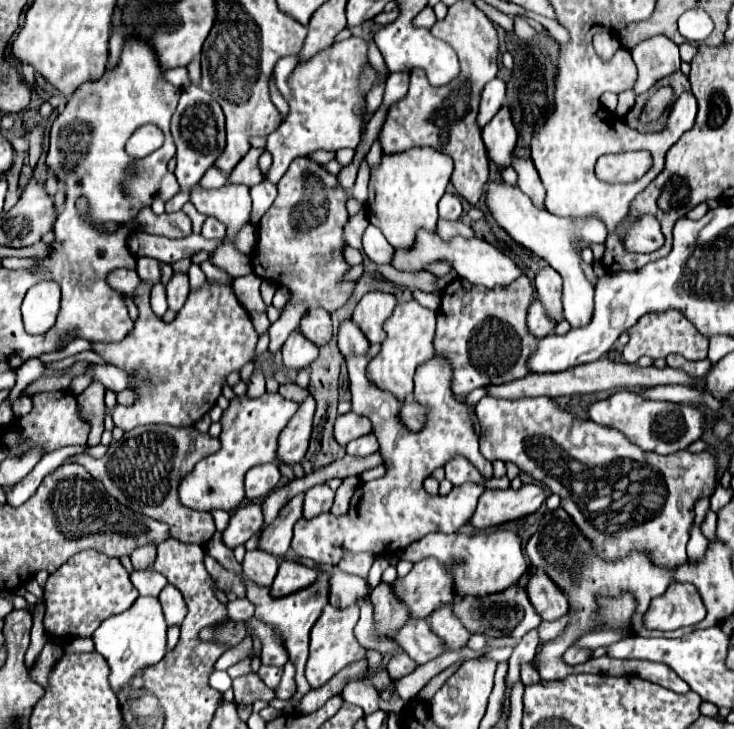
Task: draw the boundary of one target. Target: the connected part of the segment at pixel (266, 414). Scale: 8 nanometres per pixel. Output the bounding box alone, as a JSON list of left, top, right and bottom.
[178,393,298,511]

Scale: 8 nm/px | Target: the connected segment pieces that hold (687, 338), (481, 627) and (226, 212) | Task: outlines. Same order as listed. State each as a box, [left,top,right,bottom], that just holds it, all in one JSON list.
[[622,311,708,363],[452,585,542,643],[188,183,250,237]]

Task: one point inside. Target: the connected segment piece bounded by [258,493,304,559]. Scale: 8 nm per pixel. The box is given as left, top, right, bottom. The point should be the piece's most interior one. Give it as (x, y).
(275, 539)

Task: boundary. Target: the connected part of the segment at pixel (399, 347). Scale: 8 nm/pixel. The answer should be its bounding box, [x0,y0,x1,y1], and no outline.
[368,301,436,401]

